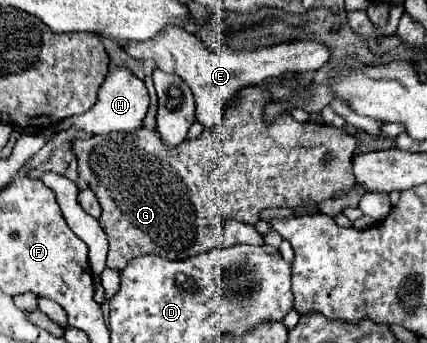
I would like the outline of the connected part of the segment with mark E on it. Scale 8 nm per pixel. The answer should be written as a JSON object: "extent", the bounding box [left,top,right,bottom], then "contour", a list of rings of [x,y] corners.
{"extent":[125,32,331,128],"contour":[[[167,32],[167,36],[161,36],[159,40],[147,40],[143,44],[127,44],[125,50],[139,60],[155,60],[157,68],[169,74],[181,76],[193,90],[195,102],[197,102],[197,122],[201,122],[205,128],[215,128],[219,120],[223,118],[225,104],[231,96],[235,96],[245,86],[257,86],[261,80],[269,76],[283,76],[287,72],[315,72],[325,62],[329,62],[331,52],[321,42],[309,42],[299,40],[291,44],[279,44],[269,48],[259,48],[253,52],[247,50],[209,50],[197,36],[189,32]]]}

